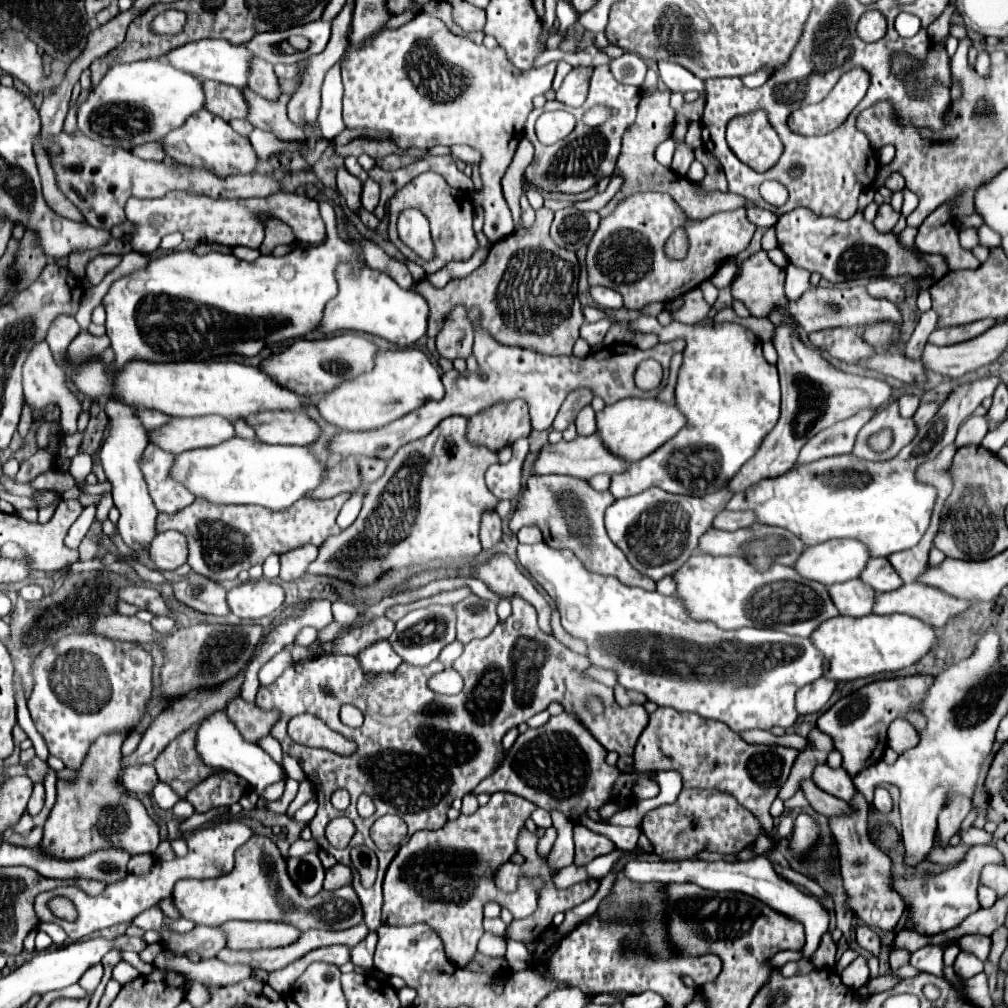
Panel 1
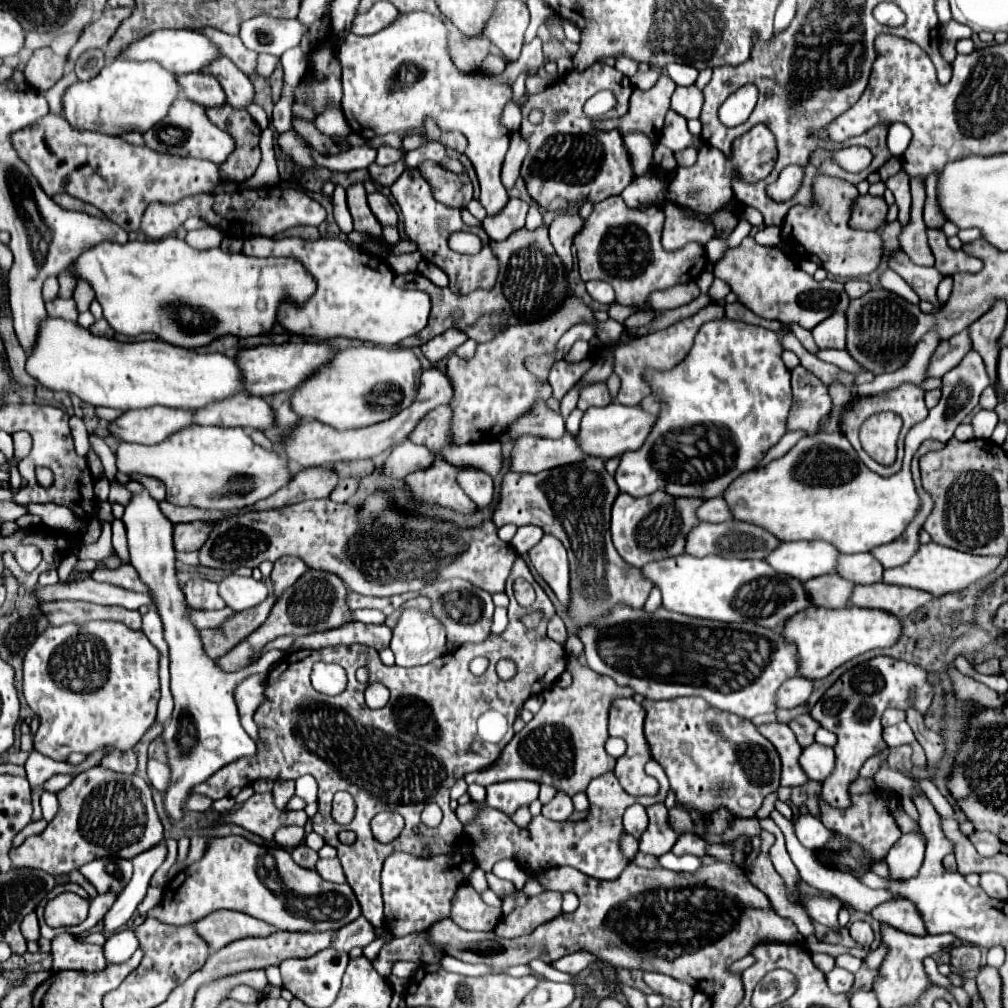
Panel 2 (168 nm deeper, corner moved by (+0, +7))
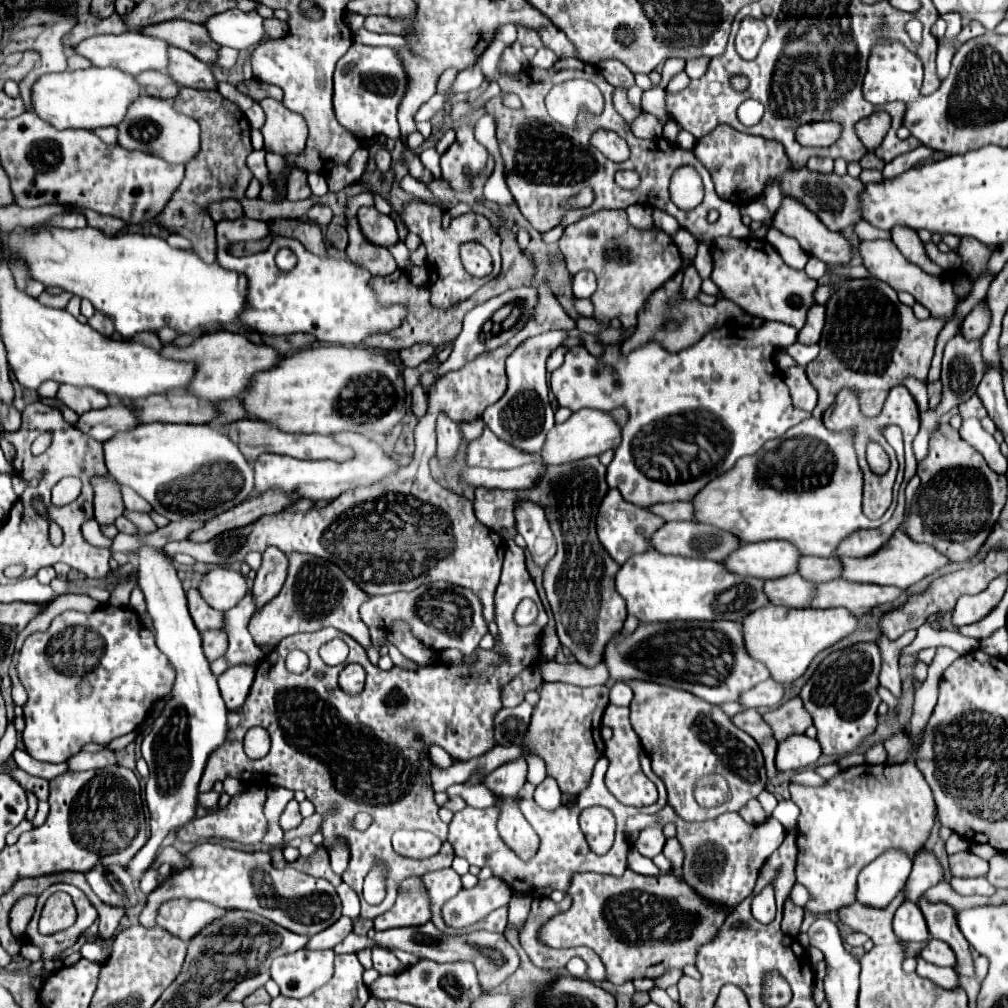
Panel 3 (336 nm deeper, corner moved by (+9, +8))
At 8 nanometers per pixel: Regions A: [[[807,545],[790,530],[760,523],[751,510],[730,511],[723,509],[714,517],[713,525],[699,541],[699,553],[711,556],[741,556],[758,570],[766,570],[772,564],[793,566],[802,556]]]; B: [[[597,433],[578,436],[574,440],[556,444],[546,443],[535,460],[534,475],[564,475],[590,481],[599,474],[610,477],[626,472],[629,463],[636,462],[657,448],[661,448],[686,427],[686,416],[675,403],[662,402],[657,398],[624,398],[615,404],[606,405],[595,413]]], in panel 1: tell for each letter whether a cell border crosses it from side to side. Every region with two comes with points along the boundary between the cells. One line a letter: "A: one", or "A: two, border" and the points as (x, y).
A: two, border (758, 521), (747, 527), (741, 527), (732, 531), (712, 527)
B: two, border (597, 433), (602, 442), (612, 452), (628, 463)

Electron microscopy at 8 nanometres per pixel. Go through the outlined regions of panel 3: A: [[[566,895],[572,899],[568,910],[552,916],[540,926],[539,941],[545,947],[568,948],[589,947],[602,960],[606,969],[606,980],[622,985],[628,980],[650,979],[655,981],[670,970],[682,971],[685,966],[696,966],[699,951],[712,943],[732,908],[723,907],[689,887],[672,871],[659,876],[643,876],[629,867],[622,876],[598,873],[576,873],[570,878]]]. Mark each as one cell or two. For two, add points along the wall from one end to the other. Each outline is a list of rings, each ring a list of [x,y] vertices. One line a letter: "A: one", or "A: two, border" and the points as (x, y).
A: one

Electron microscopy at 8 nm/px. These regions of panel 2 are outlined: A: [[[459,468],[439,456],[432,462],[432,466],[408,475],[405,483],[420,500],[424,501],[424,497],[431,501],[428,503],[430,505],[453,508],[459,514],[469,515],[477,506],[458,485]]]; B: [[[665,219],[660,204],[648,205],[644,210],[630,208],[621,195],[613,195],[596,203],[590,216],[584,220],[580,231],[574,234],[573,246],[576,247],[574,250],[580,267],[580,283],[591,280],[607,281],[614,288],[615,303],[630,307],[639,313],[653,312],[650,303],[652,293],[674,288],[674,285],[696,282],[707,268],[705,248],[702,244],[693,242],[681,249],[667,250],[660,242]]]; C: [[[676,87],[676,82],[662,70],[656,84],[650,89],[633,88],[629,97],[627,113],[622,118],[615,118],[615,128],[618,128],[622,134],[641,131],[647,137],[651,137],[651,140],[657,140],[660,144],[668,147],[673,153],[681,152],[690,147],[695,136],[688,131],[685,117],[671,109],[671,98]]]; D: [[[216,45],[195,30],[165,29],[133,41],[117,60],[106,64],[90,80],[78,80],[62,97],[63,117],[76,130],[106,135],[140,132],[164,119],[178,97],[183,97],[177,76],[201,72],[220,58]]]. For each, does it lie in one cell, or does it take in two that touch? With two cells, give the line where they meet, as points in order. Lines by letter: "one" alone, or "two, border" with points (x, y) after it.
A: one
B: one
C: two, border (670, 107), (664, 115), (658, 140)
D: two, border (120, 57), (133, 60), (156, 60), (177, 75)

